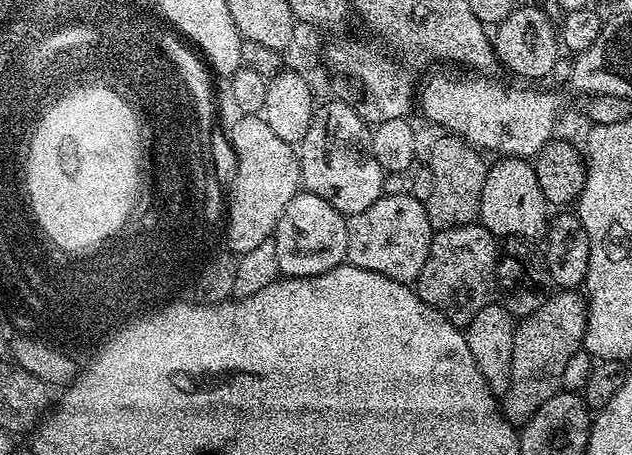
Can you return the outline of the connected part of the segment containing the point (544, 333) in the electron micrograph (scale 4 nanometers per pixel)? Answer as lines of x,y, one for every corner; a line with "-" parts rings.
559,290
543,299
543,303
528,318
516,325
513,340
513,368
511,369
511,386
501,395
501,409
505,420
516,428
522,428
526,422
533,420
537,408
545,404
554,394
561,390
561,372
565,372
565,363
573,352
581,349
585,328
587,327
587,303
582,293
575,290

